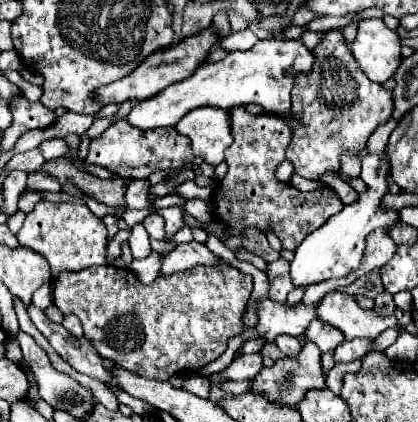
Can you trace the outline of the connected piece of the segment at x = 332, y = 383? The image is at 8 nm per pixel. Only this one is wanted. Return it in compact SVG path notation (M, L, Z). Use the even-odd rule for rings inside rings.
M356 359L356 361L350 361L350 363L336 363L328 371L328 375L326 375L326 387L330 391L340 391L342 389L342 375L344 373L356 373L356 371L360 371L362 361L364 359Z

